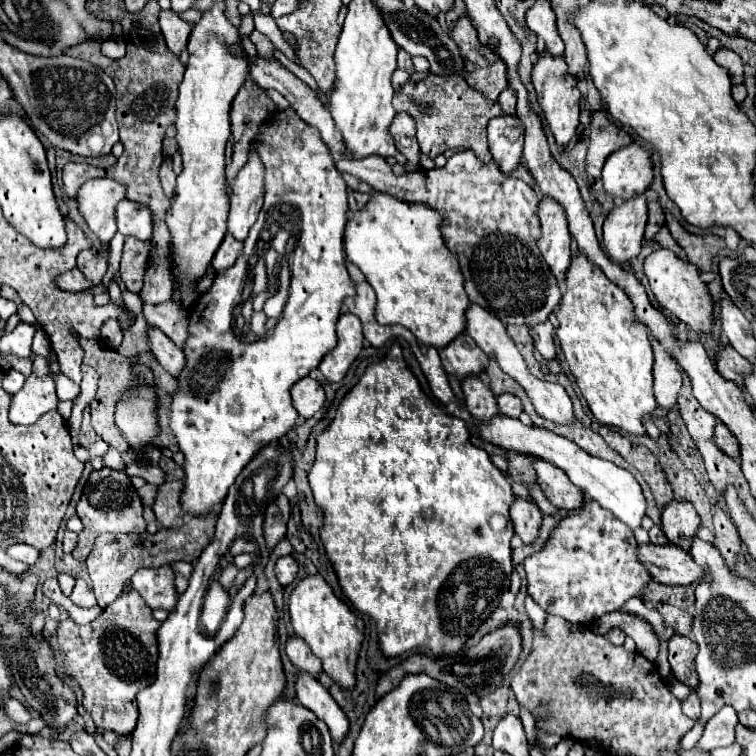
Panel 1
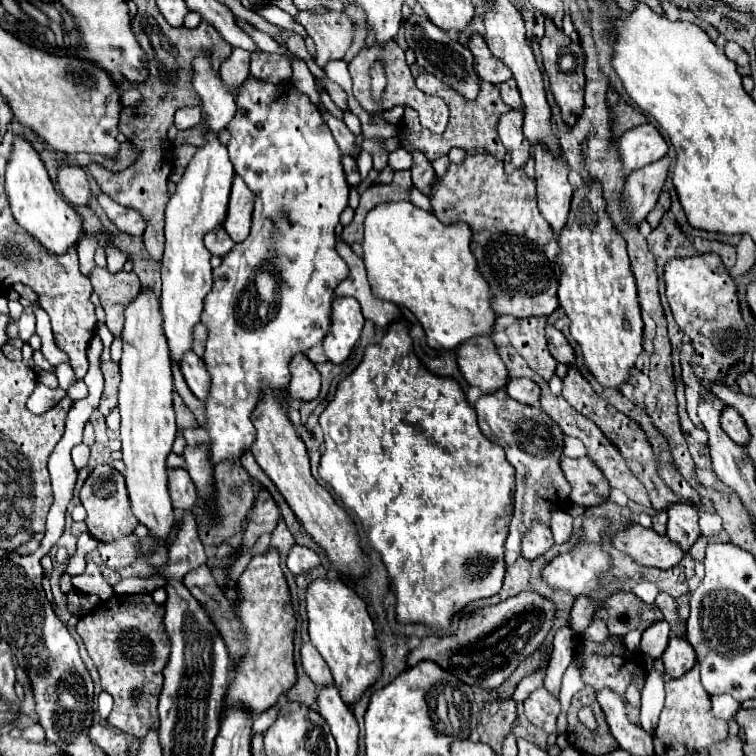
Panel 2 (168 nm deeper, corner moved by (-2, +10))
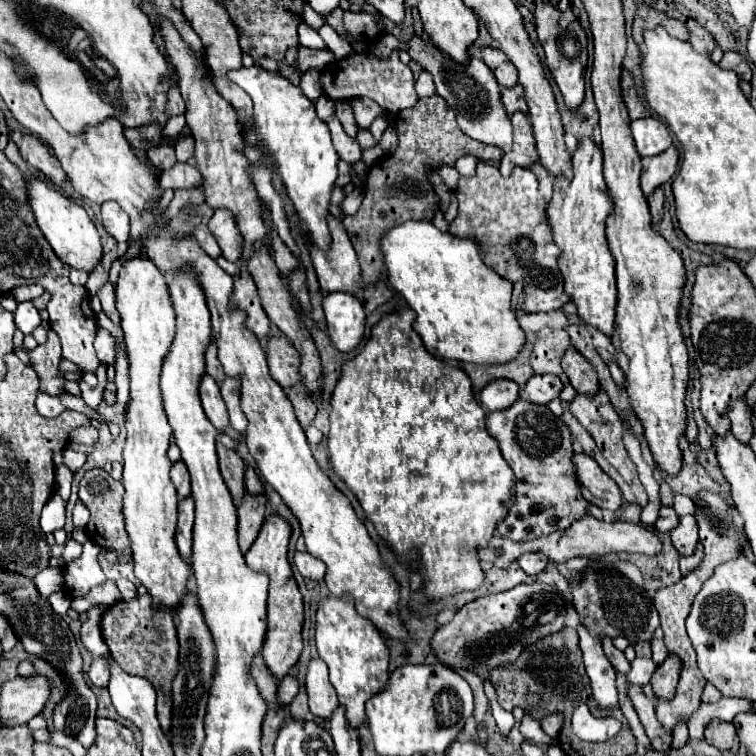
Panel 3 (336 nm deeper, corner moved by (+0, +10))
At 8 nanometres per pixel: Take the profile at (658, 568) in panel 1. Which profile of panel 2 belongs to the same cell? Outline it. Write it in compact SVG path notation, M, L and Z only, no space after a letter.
M640 524L628 526L612 536L612 544L632 556L640 566L650 568L672 568L684 560L684 550L670 538L656 534L652 528L642 528Z

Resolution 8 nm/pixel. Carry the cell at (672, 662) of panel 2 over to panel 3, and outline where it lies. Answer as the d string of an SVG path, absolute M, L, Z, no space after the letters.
M670 654L658 666L658 670L652 674L652 680L650 680L656 698L664 698L664 700L672 700L674 698L678 676L680 676L680 668L682 668L682 664L678 662L678 658L674 658L674 654Z

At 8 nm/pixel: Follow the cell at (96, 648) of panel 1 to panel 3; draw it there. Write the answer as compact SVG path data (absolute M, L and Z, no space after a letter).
M148 594L136 596L132 600L122 600L104 612L102 636L124 672L132 676L142 676L154 686L154 690L158 692L156 716L162 726L162 732L168 734L172 722L172 680L178 672L178 640L170 610L154 612L150 608Z

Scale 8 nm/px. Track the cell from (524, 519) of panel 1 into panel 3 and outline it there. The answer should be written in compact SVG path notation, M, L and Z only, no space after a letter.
M522 554L522 556L518 558L518 564L520 564L520 568L522 568L528 576L538 576L538 574L546 568L548 560L546 560L546 558L540 558L540 554Z

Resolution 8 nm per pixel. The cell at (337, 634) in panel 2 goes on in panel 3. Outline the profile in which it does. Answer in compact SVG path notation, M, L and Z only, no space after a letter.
M328 596L318 604L316 612L316 648L320 658L330 668L330 682L338 694L338 702L346 710L352 728L366 722L364 704L368 698L382 692L388 684L388 648L382 634L370 620L362 620L354 610L350 596Z

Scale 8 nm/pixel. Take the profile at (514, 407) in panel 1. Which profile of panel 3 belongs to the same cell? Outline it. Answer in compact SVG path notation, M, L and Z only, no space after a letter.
M536 374L526 382L520 396L528 398L530 402L550 404L554 398L558 398L562 388L564 388L564 380L560 376L554 376L554 374L540 376L540 374Z

